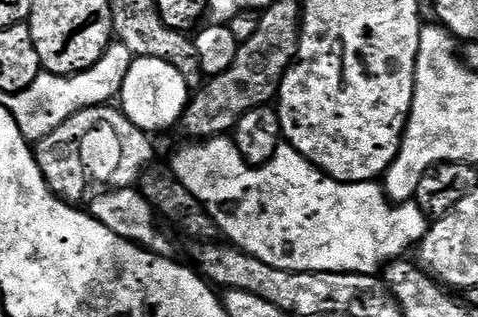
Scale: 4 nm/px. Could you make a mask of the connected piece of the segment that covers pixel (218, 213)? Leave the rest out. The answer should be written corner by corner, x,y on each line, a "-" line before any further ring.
218,136
190,142
193,143
183,147
171,159
175,176
187,184
187,192
191,192
195,200
205,205
220,233
226,234
232,245
263,260
263,264
299,272
377,274
386,264
400,259
408,246
416,247
430,228
430,219
418,208
416,201
403,202
394,208
380,181
335,180
313,162
308,162
291,145
282,144
267,164
250,166
243,160
232,137

